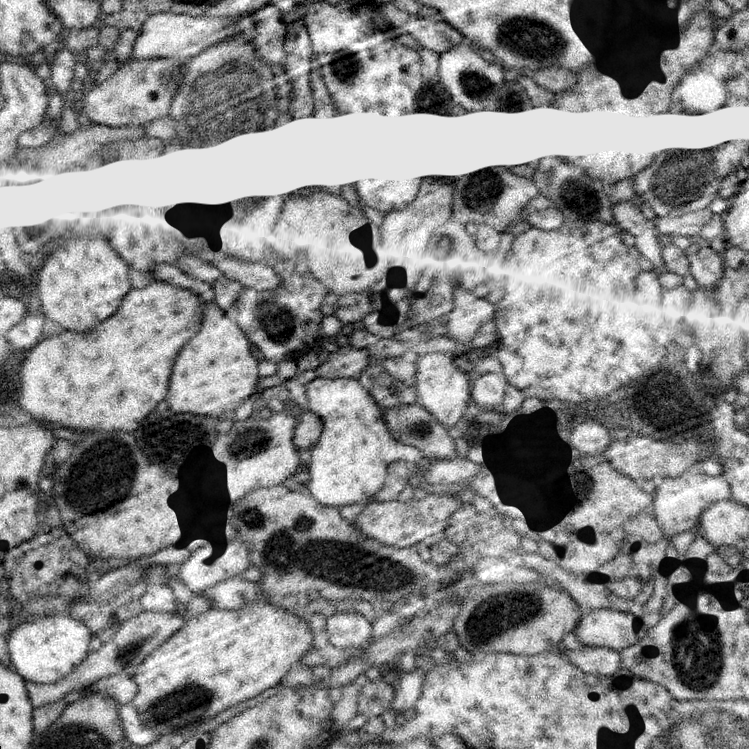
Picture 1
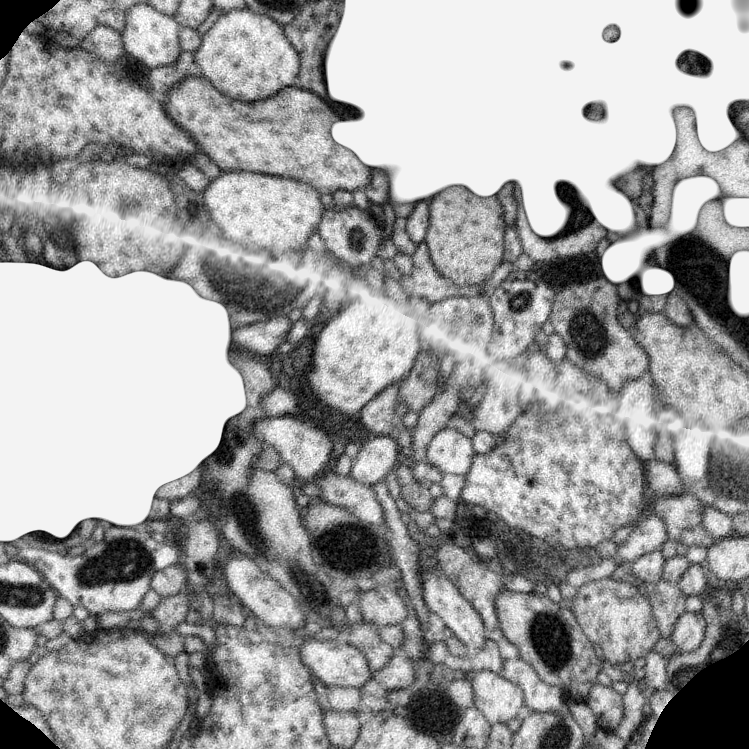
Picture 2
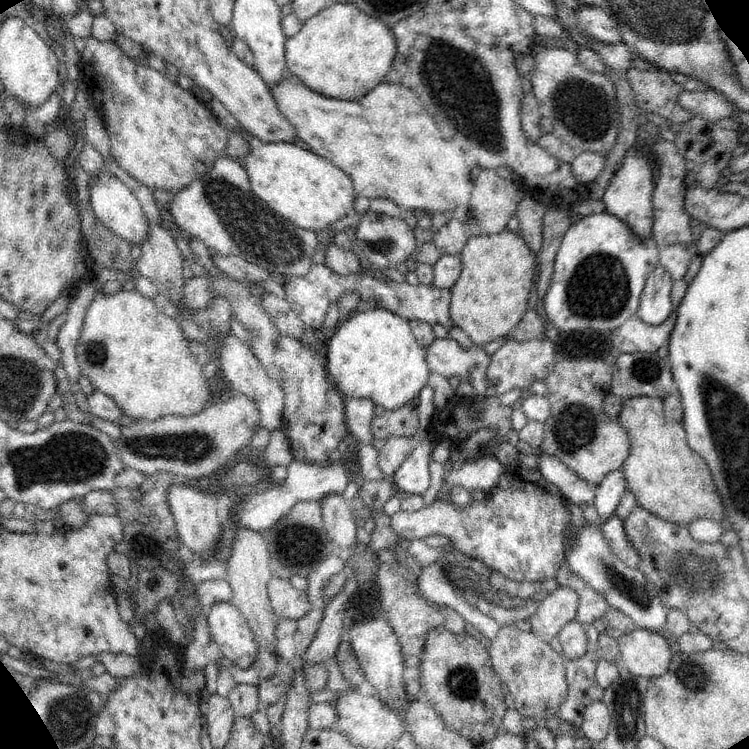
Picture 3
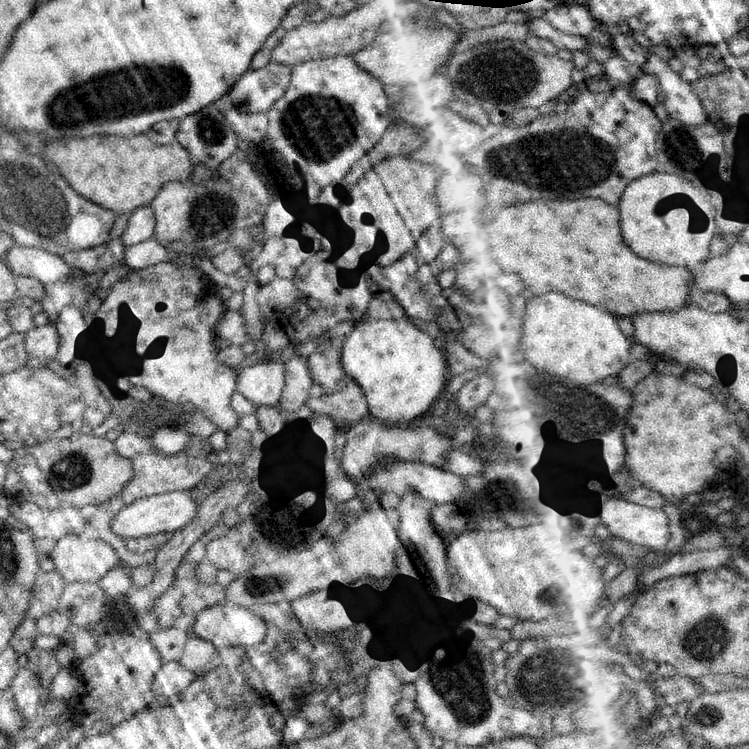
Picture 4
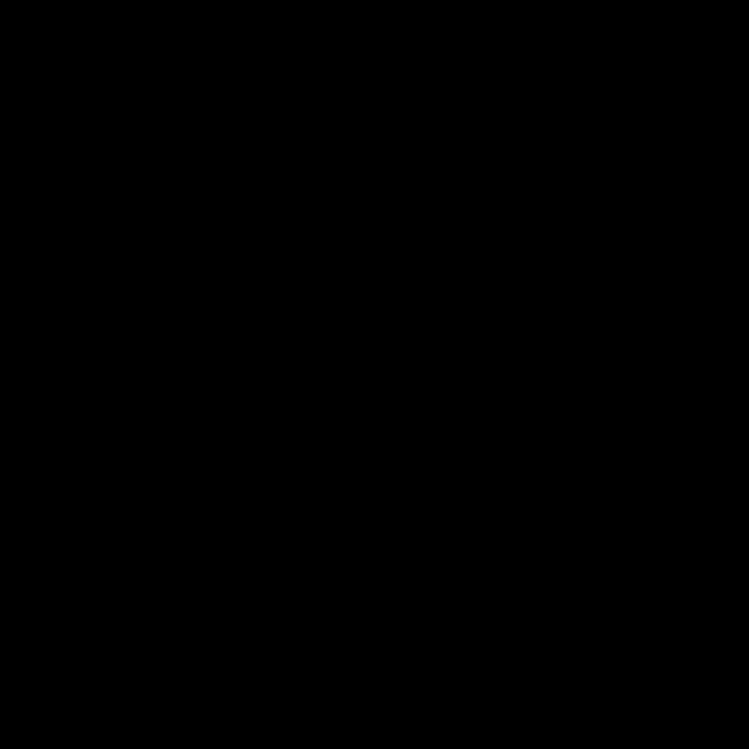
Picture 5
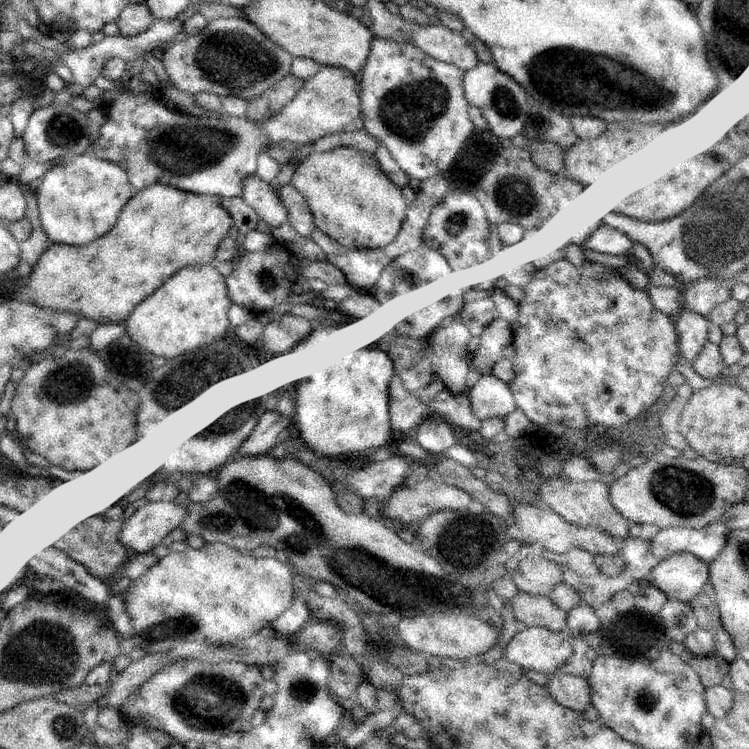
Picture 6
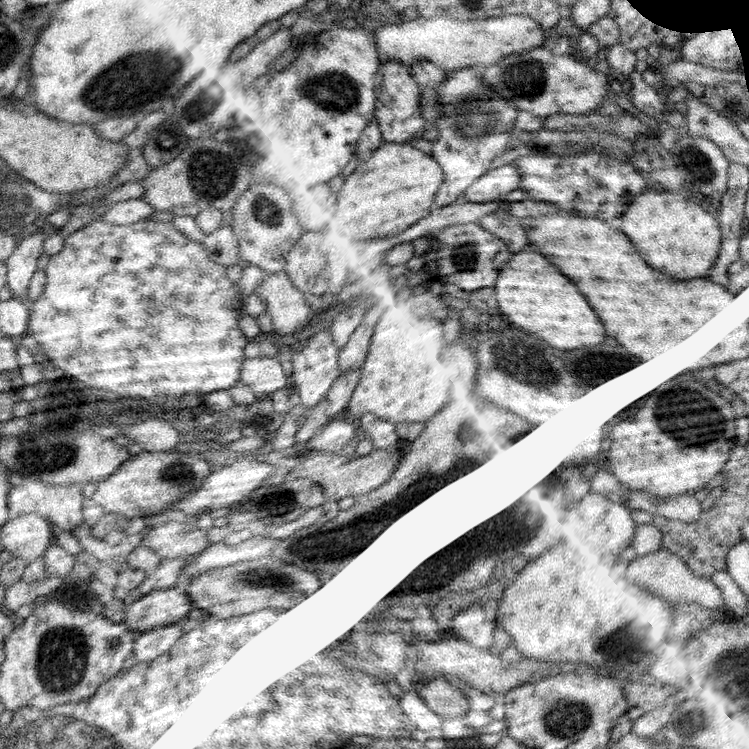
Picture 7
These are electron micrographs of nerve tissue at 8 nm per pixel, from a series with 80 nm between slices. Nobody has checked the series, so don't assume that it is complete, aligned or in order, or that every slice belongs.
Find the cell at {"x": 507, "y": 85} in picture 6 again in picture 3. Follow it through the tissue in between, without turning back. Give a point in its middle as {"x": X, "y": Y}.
{"x": 655, "y": 308}

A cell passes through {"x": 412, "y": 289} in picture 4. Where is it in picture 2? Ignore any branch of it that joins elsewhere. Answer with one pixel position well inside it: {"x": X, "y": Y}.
{"x": 425, "y": 281}

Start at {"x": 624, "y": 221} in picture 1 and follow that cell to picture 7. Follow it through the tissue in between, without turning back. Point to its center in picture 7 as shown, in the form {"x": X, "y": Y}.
{"x": 21, "y": 265}

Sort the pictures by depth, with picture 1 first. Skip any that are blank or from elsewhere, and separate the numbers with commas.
1, 7, 6, 2, 4, 3

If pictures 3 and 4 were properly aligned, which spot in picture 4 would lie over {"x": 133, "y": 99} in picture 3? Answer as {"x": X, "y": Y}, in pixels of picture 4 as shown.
{"x": 725, "y": 451}

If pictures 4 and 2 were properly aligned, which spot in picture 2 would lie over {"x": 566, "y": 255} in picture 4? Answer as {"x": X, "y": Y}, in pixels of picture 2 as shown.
{"x": 307, "y": 147}

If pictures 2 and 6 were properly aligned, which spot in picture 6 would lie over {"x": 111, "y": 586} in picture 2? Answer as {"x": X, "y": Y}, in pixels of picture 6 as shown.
{"x": 307, "y": 721}

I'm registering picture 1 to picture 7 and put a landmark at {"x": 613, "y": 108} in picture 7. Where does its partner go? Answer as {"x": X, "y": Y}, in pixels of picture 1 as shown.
{"x": 85, "y": 121}

